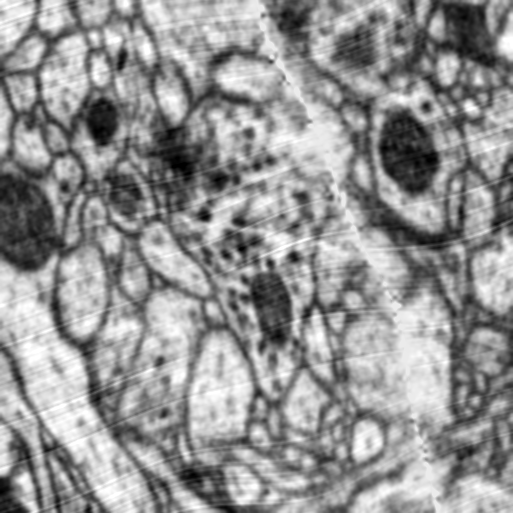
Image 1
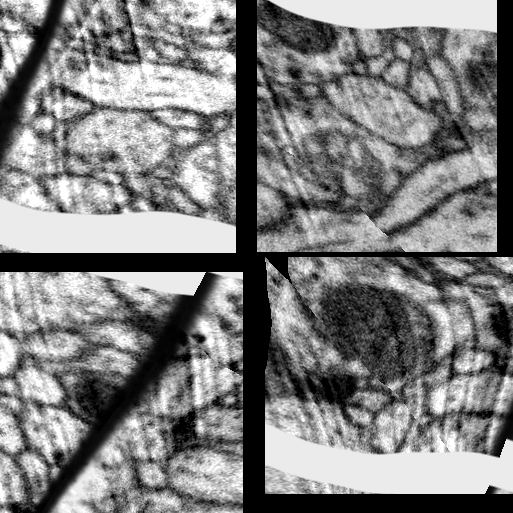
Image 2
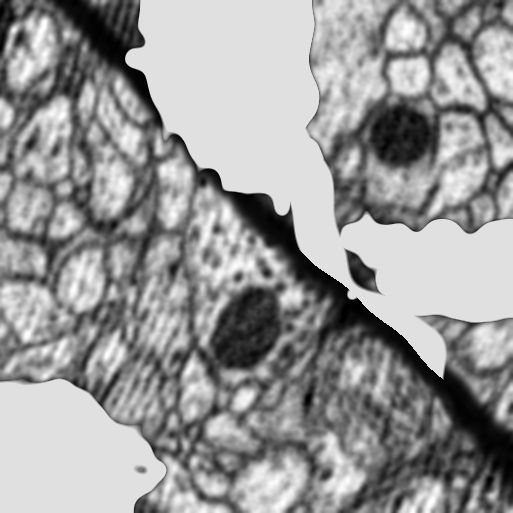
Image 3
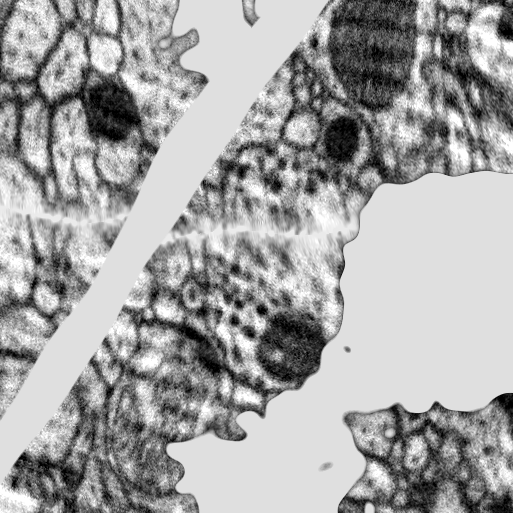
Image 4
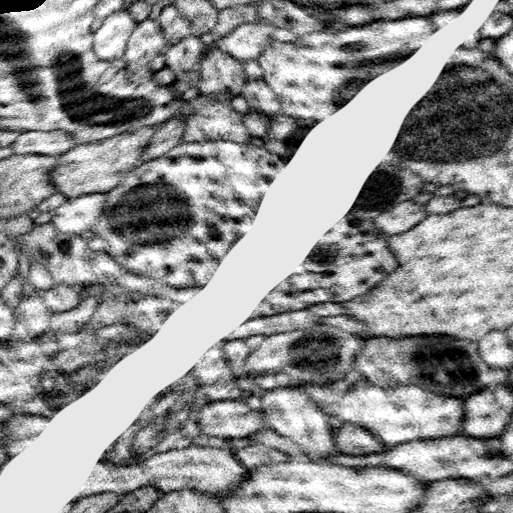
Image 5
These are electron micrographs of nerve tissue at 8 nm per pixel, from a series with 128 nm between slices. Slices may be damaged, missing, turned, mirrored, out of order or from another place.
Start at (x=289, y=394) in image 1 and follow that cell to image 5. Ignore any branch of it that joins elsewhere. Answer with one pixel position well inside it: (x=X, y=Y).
(x=32, y=317)

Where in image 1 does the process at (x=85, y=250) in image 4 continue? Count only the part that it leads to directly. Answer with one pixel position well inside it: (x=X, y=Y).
(x=164, y=256)

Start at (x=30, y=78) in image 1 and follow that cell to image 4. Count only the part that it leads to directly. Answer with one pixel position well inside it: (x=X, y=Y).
(x=32, y=138)

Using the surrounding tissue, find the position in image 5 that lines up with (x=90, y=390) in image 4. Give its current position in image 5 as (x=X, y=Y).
(x=200, y=465)

